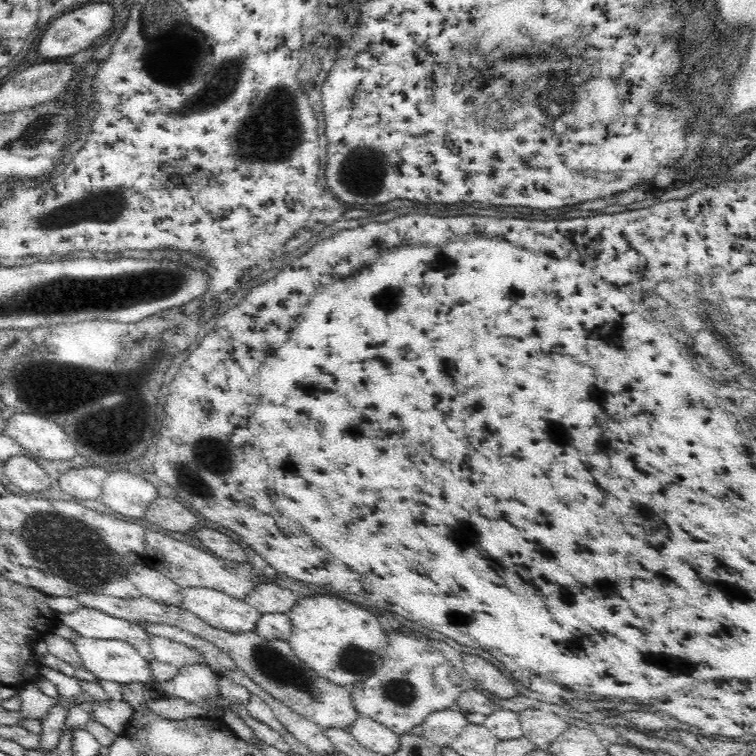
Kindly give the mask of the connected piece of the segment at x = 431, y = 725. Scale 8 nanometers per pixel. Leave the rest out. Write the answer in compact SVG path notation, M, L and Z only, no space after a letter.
M444 709L428 714L421 726L423 736L443 749L451 746L468 723L460 711Z

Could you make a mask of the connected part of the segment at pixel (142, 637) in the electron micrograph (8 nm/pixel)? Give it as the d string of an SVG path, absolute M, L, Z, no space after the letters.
M82 607L68 614L59 613L57 620L86 638L120 640L131 644L138 654L155 660L150 649L148 633L136 622L114 618L93 608Z

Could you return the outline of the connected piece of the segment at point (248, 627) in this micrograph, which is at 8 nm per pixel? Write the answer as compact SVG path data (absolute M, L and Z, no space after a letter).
M183 588L183 608L210 626L231 633L254 631L260 612L246 601L210 588Z

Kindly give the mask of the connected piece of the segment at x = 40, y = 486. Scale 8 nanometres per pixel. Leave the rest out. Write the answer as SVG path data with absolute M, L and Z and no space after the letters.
M14 456L4 464L4 477L10 484L23 490L25 495L35 495L49 489L50 478L46 472L28 456Z

